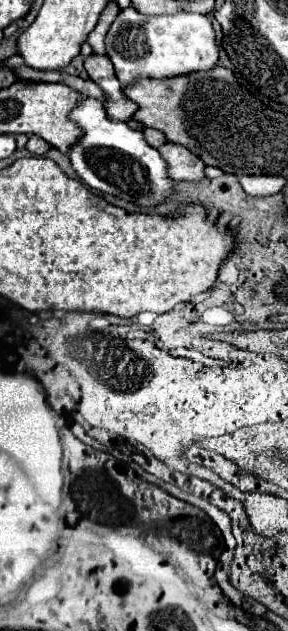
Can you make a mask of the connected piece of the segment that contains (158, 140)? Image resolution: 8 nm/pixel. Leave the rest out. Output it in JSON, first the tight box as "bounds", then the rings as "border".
{"bounds":[143,128,167,148],"border":[[[145,128],[145,130],[143,130],[143,134],[145,134],[147,142],[149,142],[153,148],[161,148],[163,144],[167,144],[167,138],[165,138],[165,136],[163,136],[163,132],[159,132],[159,130]]]}

